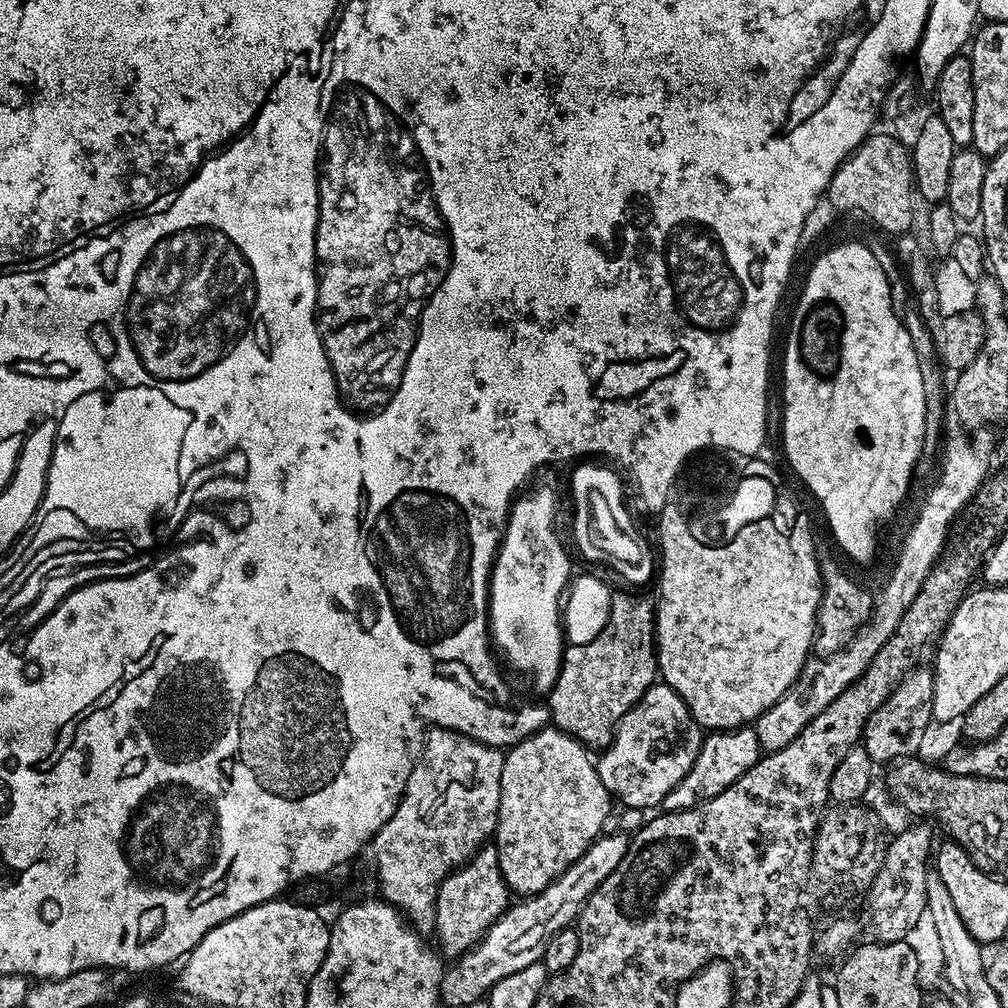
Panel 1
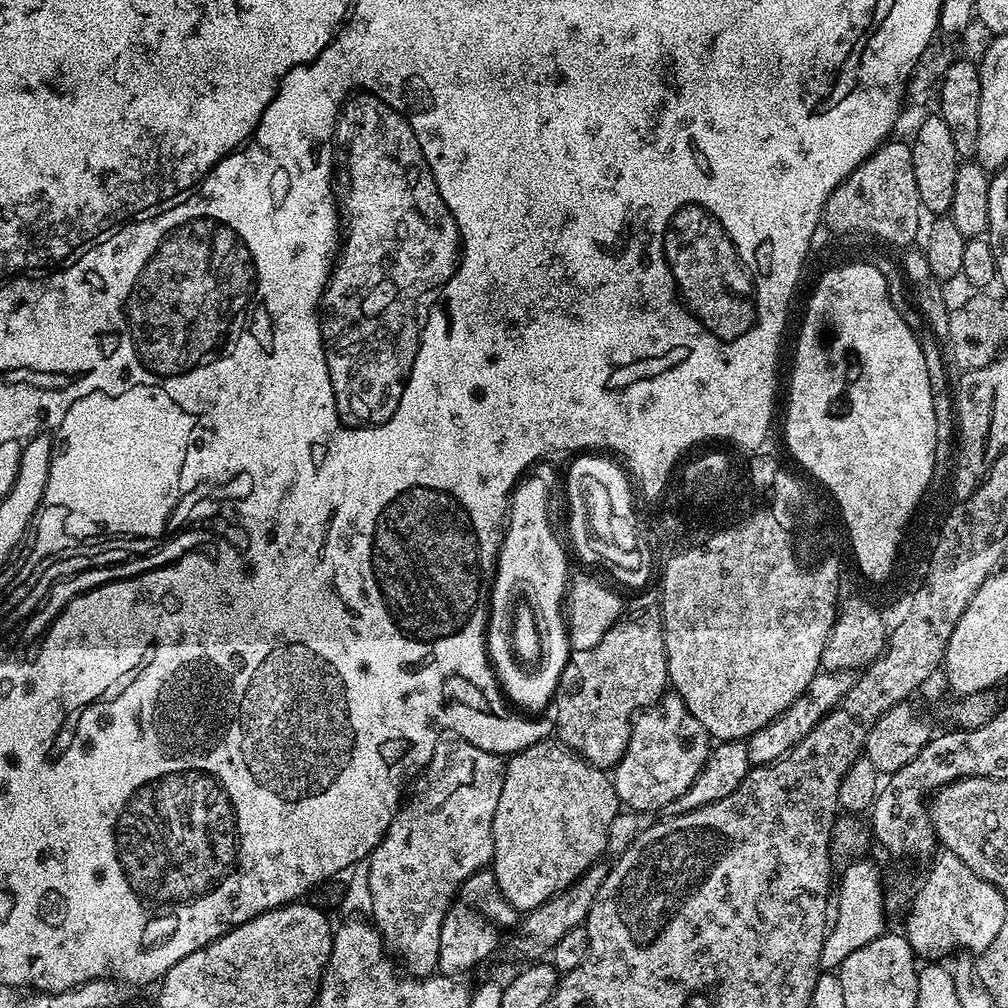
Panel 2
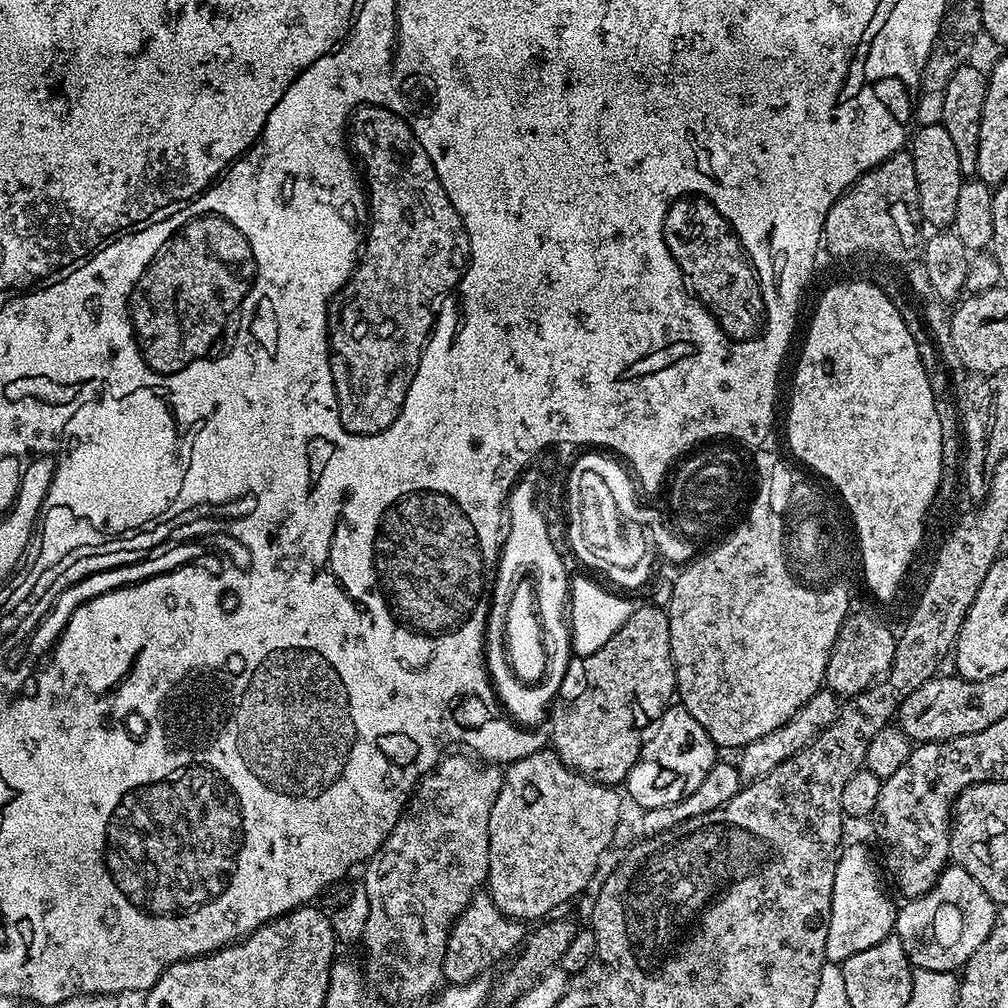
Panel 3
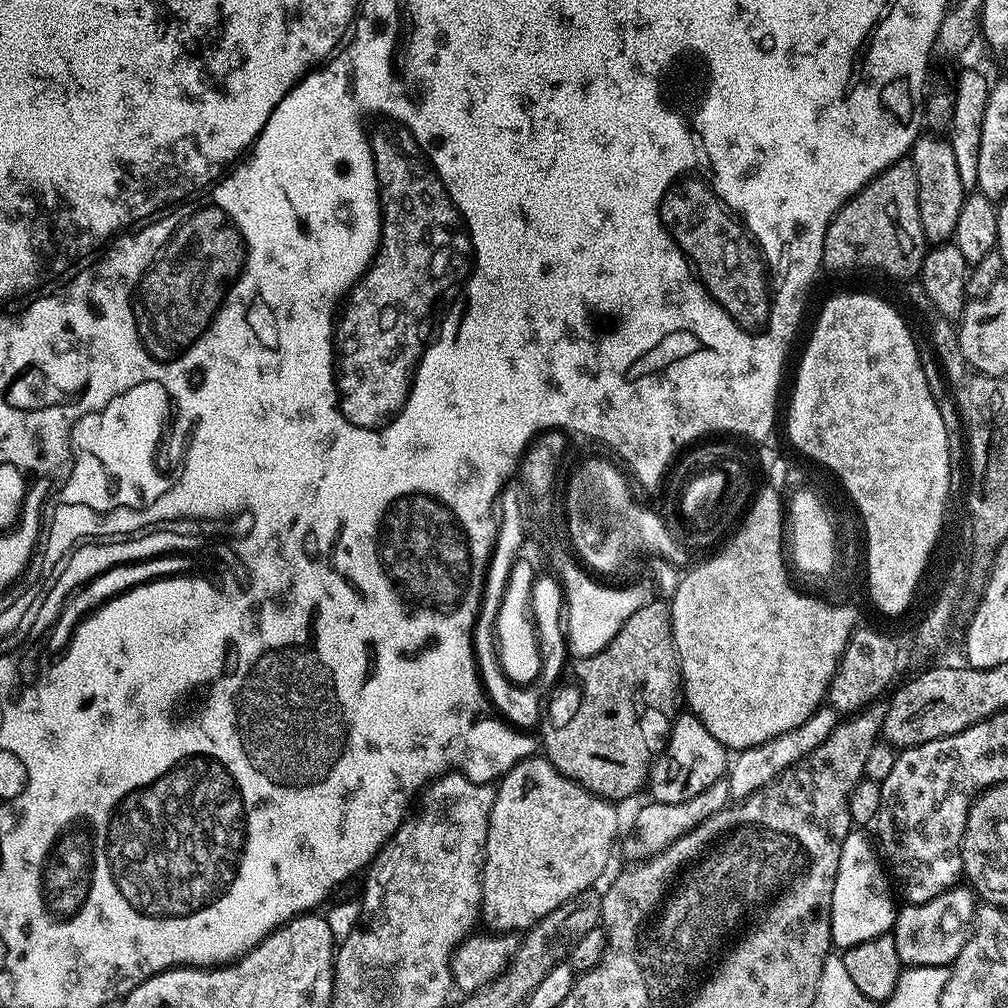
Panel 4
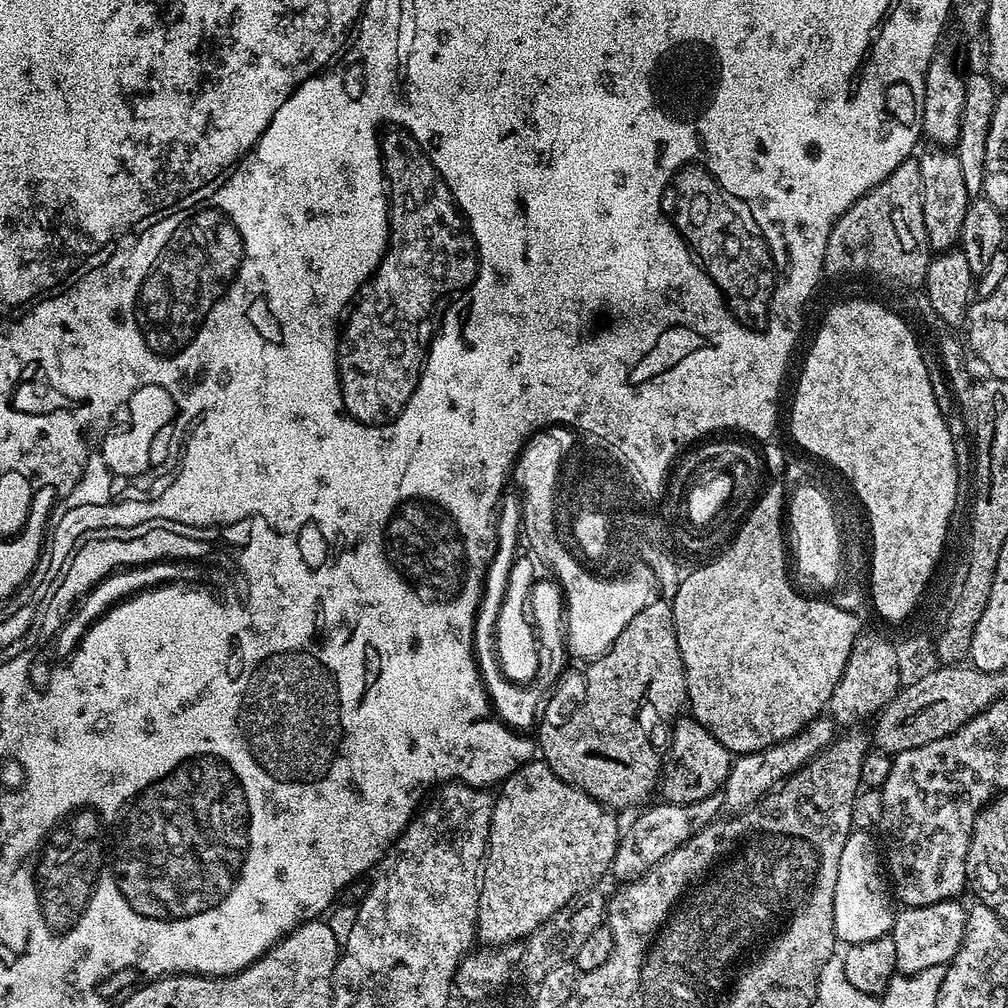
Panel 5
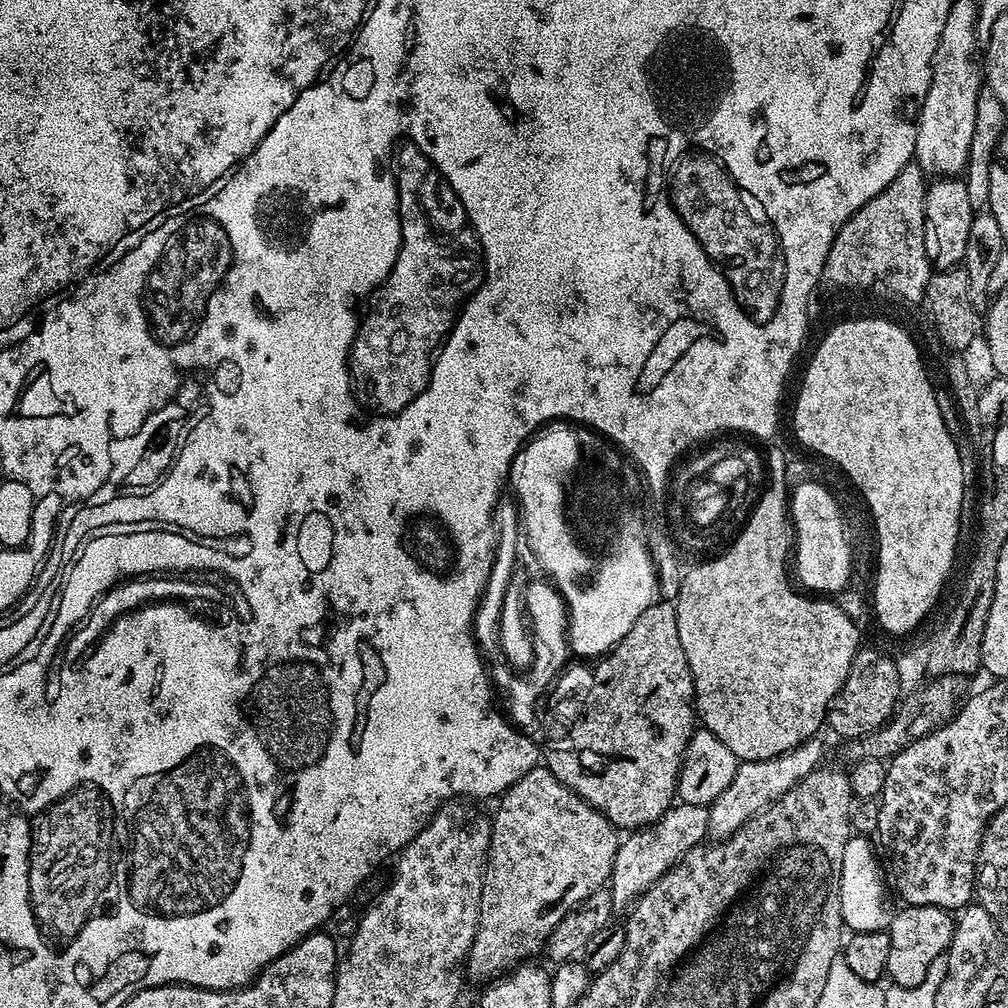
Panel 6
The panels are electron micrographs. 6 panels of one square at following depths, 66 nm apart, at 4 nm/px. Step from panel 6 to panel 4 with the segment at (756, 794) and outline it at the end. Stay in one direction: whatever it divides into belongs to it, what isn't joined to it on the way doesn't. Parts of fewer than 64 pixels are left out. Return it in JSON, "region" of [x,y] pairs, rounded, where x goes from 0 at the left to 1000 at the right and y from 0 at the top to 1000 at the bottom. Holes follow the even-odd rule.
{"region":[[[814,700],[804,708],[804,712],[800,712],[800,716],[796,716],[796,720],[788,724],[780,724],[780,728],[772,728],[772,732],[764,732],[764,736],[756,736],[747,742],[733,743],[720,766],[722,783],[726,791],[737,792],[743,790],[745,786],[756,784],[756,780],[775,770],[780,763],[785,762],[800,748],[804,748],[804,744],[812,744],[812,740],[815,740],[815,736],[819,736],[819,732],[827,728],[830,717],[829,703],[824,700]]]}

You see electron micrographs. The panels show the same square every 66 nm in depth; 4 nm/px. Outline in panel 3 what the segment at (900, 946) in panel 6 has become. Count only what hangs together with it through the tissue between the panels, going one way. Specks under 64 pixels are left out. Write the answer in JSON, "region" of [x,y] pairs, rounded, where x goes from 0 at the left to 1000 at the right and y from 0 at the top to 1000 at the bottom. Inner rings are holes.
{"region":[[[941,859],[917,889],[892,898],[887,928],[895,935],[906,961],[919,964],[948,964],[978,935],[990,912],[990,897],[975,879],[951,859]]]}

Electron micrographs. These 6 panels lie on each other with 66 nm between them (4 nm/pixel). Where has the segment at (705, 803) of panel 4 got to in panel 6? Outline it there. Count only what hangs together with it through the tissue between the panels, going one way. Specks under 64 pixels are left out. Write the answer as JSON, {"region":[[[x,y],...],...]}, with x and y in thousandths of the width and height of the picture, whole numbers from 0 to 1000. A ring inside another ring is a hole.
{"region":[[[668,797],[647,817],[622,826],[614,834],[605,870],[608,899],[615,907],[622,906],[637,886],[653,875],[684,845],[699,836],[702,829],[702,802],[697,798]]]}

